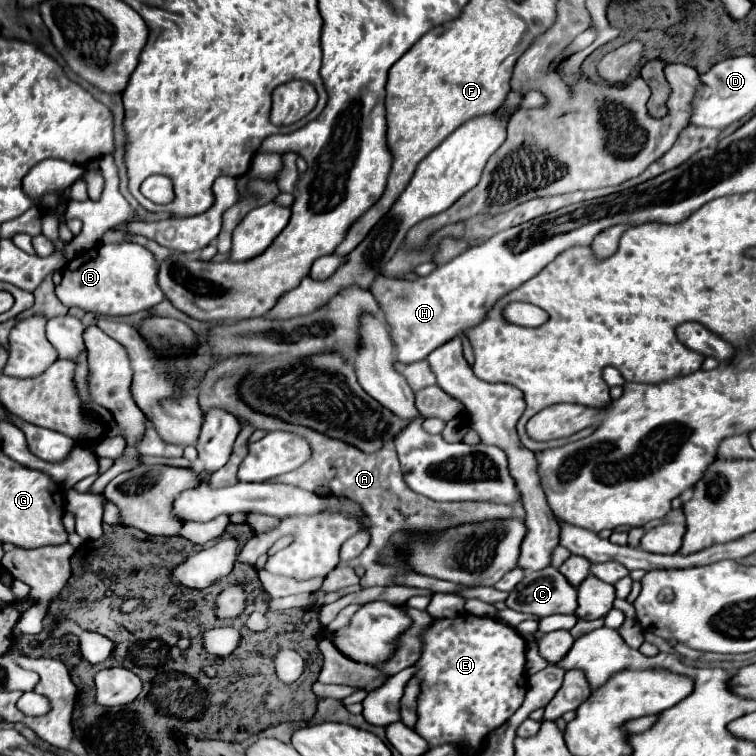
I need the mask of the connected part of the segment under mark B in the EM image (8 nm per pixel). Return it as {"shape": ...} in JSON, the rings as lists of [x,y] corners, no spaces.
{"shape":[[[126,241],[112,245],[102,243],[92,251],[76,255],[68,263],[68,269],[64,267],[62,283],[54,287],[54,293],[66,307],[80,307],[100,315],[130,315],[150,309],[164,299],[156,287],[156,267],[154,255],[140,245]]]}

